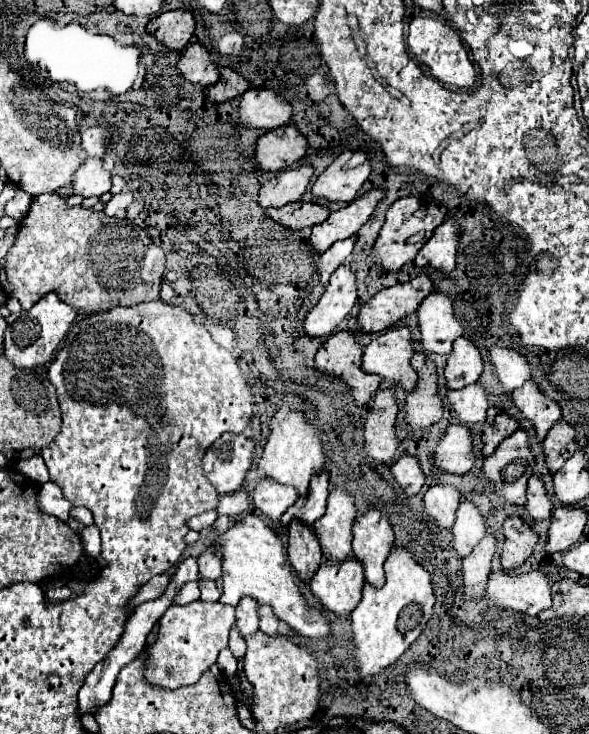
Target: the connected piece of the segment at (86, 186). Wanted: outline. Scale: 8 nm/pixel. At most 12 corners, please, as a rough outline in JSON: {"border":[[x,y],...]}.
{"border":[[90,157],[74,175],[74,193],[100,197],[112,189],[104,159]]}

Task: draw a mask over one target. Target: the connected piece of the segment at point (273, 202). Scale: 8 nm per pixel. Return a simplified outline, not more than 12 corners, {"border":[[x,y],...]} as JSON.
{"border":[[314,169],[278,171],[260,189],[262,207],[300,201]]}

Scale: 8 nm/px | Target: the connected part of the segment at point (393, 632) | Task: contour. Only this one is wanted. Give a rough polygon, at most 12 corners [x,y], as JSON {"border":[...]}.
{"border":[[406,547],[352,611],[356,671],[390,667],[424,631],[432,577]]}

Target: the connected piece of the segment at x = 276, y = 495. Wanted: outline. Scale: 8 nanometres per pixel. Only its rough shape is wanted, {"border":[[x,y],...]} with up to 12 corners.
{"border":[[262,479],[252,505],[272,521],[296,503],[298,491]]}

